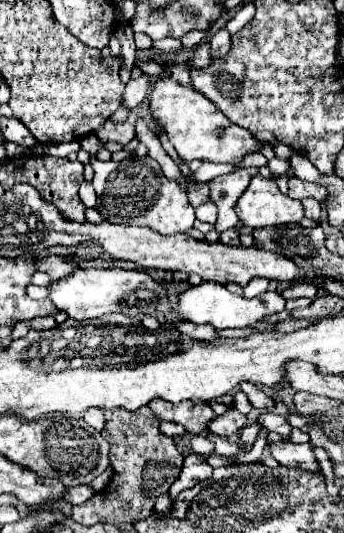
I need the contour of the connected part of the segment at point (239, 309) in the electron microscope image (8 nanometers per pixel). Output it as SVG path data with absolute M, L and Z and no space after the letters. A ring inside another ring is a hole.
M202 282L200 286L188 288L188 290L178 294L178 318L188 320L192 324L210 324L210 326L214 326L218 330L222 330L222 328L244 328L244 326L256 324L258 320L262 320L268 314L282 312L284 304L286 304L286 300L276 290L268 290L268 292L260 294L260 296L248 300L244 296L228 292L220 284Z

